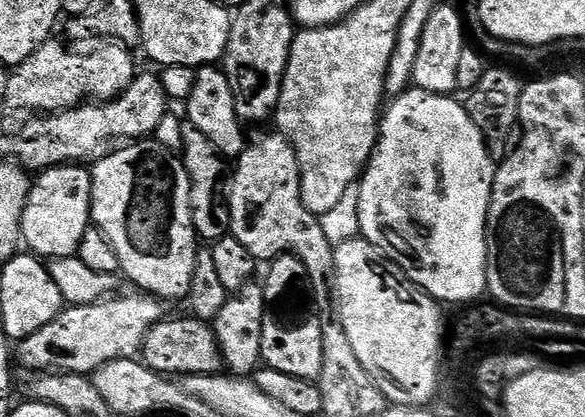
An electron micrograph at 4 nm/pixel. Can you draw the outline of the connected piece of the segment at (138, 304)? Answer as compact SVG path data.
M131 292L125 298L109 296L103 302L86 304L85 306L68 306L61 310L59 316L50 320L46 328L38 328L28 338L18 342L18 362L28 369L28 372L63 372L66 374L82 374L90 376L102 364L119 358L136 358L143 351L146 332L154 328L164 317L161 299L151 297L143 292Z

